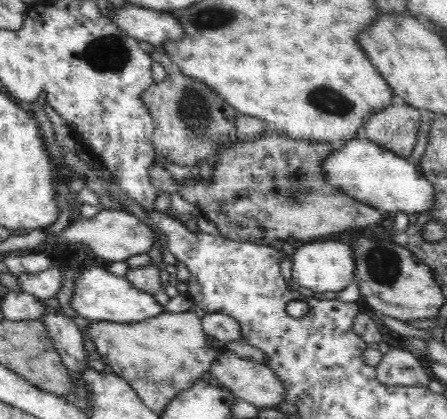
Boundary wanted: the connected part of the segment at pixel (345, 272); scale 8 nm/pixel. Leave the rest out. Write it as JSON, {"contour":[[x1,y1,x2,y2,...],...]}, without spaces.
{"contour":[[324,241,306,243,292,255,292,279,294,287,304,286,316,292,341,291,354,279,354,252,350,243]]}

